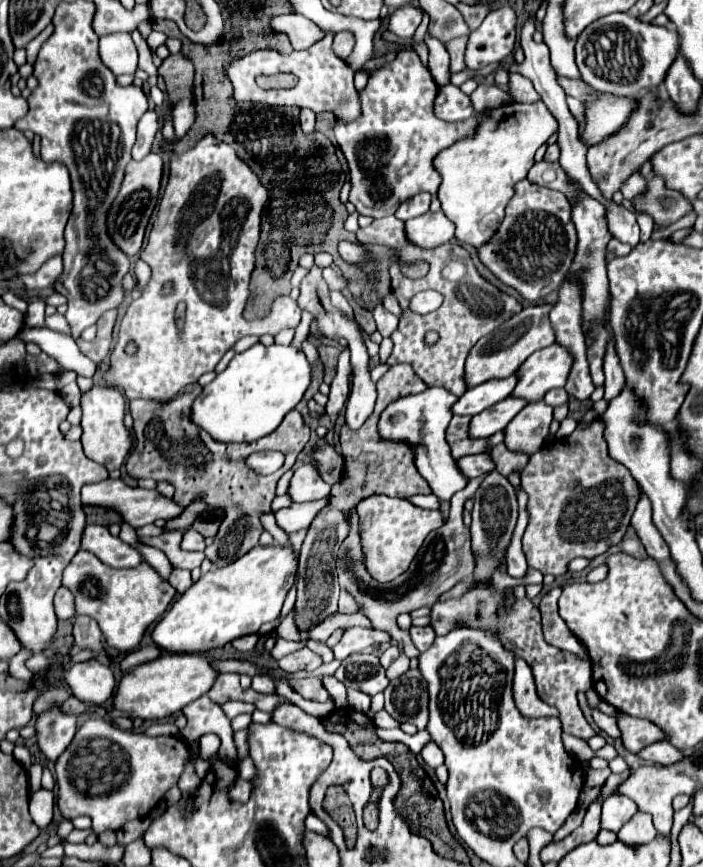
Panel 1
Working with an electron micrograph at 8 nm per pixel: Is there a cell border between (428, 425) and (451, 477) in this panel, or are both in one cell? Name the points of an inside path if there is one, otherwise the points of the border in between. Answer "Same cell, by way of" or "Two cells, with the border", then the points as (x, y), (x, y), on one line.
Same cell, by way of (437, 434)

